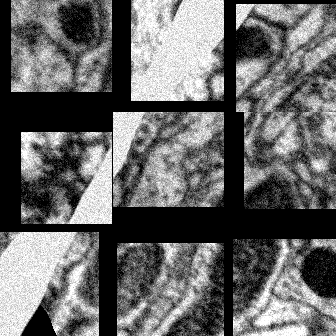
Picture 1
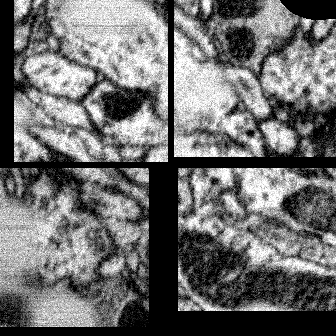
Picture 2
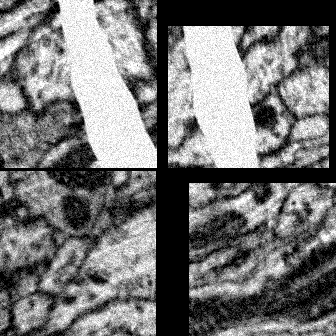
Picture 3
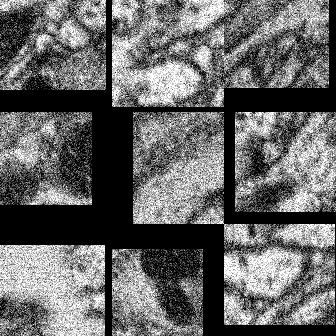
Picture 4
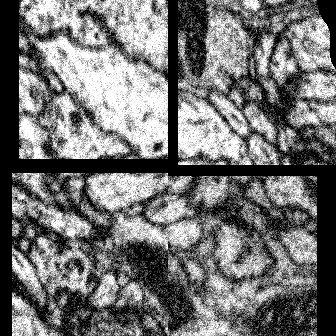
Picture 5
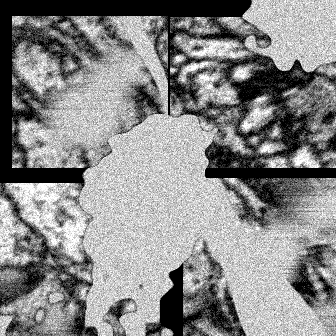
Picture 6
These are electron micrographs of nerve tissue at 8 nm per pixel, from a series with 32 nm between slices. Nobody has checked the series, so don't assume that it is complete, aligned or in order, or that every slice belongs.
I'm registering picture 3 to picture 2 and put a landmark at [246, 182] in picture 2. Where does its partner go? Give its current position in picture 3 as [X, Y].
[279, 202]

